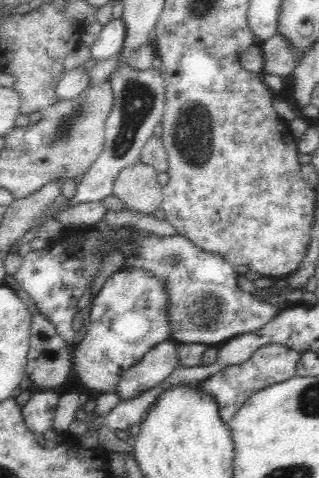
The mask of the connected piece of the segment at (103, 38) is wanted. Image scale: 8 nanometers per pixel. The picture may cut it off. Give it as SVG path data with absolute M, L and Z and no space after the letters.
M122 19L109 21L104 25L89 47L92 62L102 62L117 56L121 49L125 35L125 26Z

